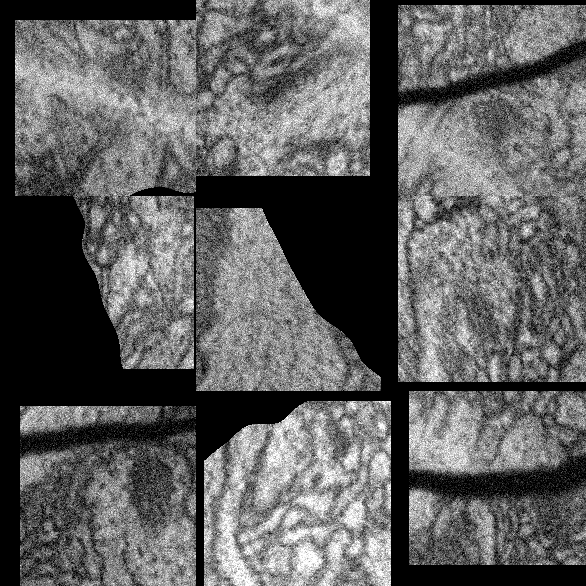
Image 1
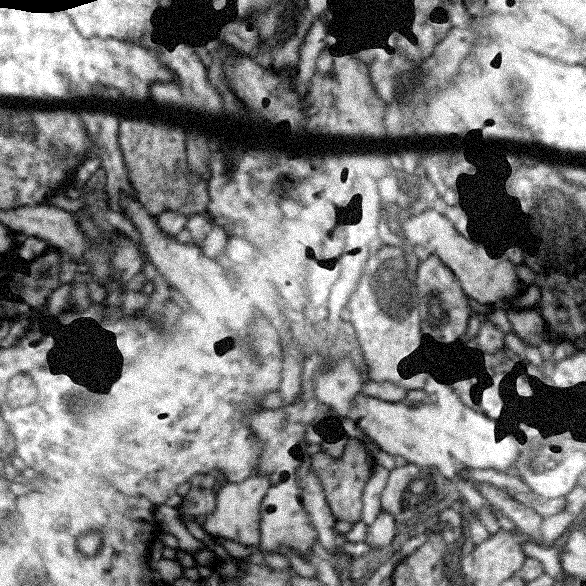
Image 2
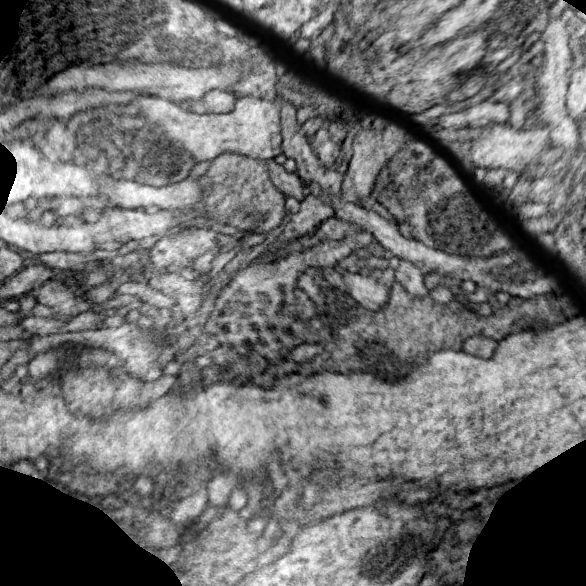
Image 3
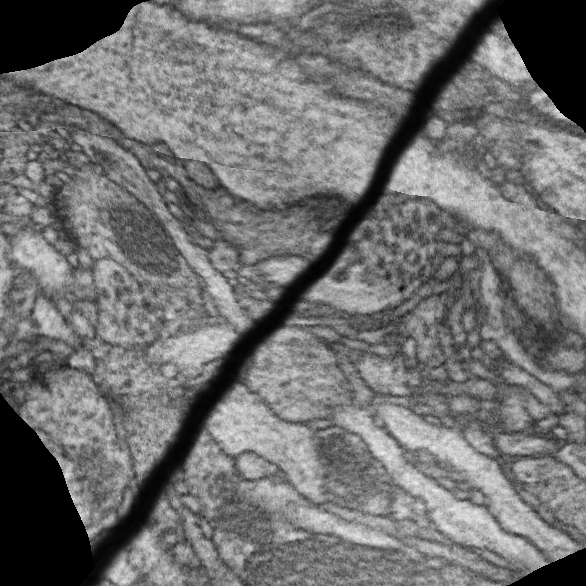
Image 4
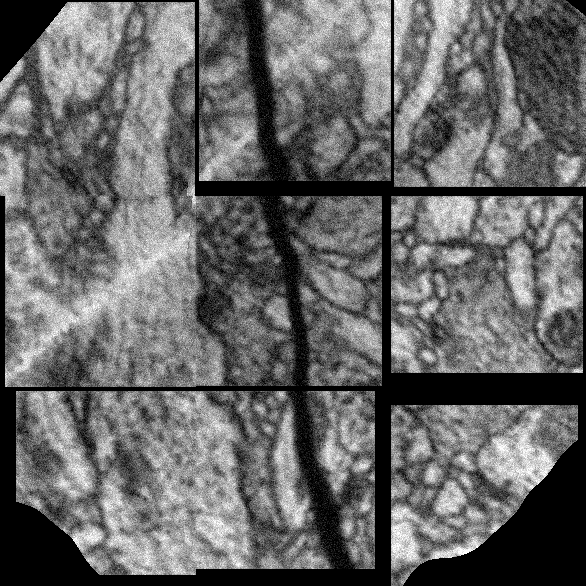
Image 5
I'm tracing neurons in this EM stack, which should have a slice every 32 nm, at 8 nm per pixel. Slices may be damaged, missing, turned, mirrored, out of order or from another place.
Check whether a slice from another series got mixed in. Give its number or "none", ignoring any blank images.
2

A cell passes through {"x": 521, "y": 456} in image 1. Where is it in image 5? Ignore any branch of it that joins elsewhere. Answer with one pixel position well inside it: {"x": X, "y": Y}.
{"x": 446, "y": 210}

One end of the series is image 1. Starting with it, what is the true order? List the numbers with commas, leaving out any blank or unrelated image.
1, 3, 4, 5

